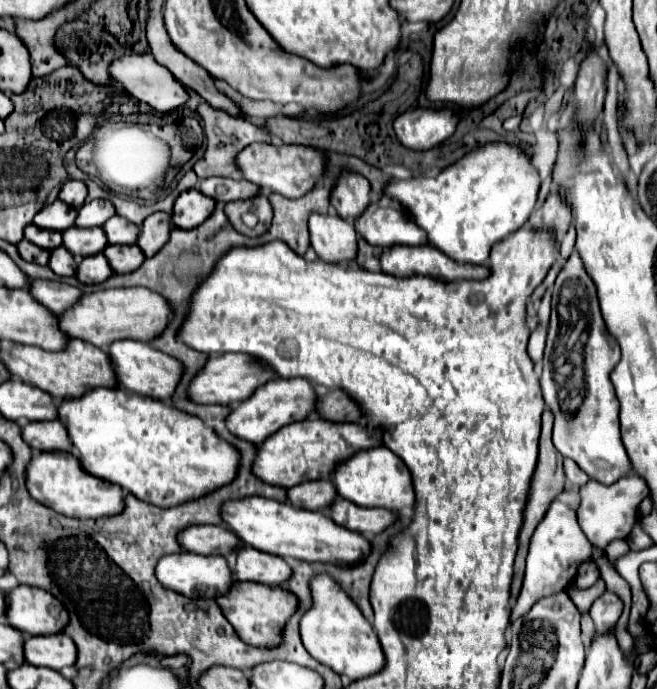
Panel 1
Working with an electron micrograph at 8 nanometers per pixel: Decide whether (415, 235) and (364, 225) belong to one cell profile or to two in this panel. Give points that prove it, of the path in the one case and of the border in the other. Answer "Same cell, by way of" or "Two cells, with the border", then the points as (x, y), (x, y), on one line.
Same cell, by way of (384, 238)

